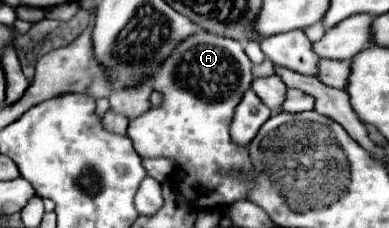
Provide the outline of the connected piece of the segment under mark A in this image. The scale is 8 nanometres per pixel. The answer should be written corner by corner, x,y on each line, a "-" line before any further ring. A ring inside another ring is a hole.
197,33
189,41
183,41
175,53
159,67
155,73
155,91
163,93
163,103
159,107
151,107
143,117
137,117
129,123
127,135
133,141
135,151
141,157
171,157
177,163
175,179
179,183
179,191
189,199
195,209
209,209
229,205
233,201
247,199
247,189
251,185
253,169
249,163
249,153
245,147
237,147
229,137
229,121
239,97
251,87
253,63
243,51
243,43
229,37
219,37
213,33
-
219,171
239,171
239,177
221,177

